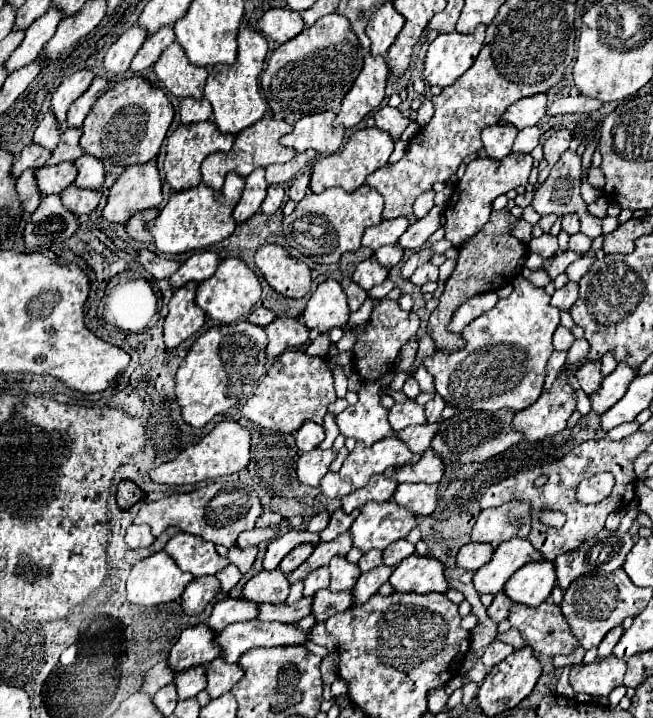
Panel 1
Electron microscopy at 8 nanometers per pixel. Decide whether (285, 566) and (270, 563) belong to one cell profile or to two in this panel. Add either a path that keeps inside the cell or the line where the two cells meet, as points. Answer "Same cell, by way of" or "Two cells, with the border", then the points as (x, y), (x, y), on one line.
Two cells, with the border (279, 569), (280, 562), (282, 562), (284, 556), (286, 556), (288, 552), (291, 552), (294, 548), (296, 548), (296, 546), (305, 543), (315, 545)

